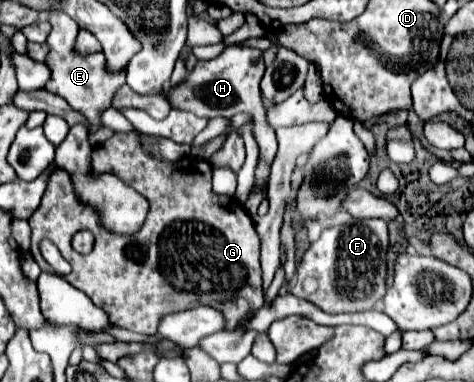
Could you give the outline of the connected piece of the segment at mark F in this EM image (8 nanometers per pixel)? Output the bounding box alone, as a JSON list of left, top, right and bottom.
[291,218,389,314]

